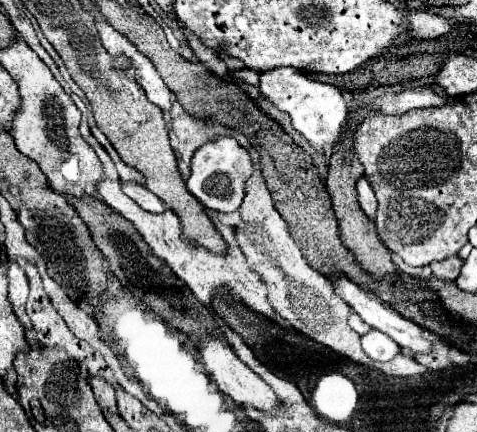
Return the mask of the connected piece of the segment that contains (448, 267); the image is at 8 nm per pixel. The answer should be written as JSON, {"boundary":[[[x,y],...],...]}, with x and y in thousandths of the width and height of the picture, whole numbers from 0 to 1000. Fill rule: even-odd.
{"boundary":[[[945,593],[941,602],[929,602],[929,606],[908,606],[904,611],[904,625],[908,625],[908,639],[920,644],[920,648],[941,648],[941,653],[954,653],[962,630],[966,630],[966,597],[958,593]]]}

